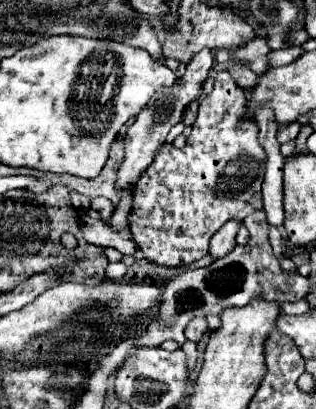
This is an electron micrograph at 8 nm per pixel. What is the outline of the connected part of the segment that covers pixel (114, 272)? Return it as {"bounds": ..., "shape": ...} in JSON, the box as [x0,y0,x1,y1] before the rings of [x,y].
{"bounds":[106,260,128,280],"shape":[[[122,260],[120,262],[110,262],[108,268],[106,268],[106,276],[116,280],[116,278],[122,278],[126,274],[126,270],[128,270],[128,266]]]}

